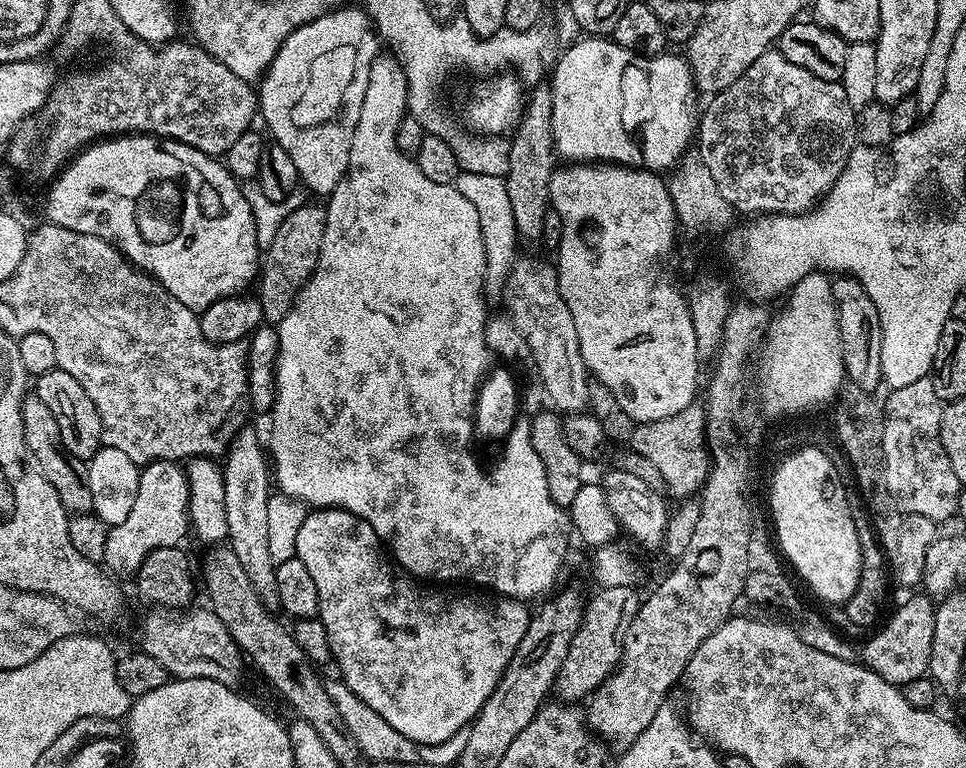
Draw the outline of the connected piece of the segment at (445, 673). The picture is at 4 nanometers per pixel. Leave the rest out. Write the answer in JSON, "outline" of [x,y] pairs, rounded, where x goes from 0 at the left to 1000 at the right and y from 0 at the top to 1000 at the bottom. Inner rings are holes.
{"outline":[[[328,661],[318,668],[316,680],[310,686],[305,724],[317,736],[317,742],[321,742],[321,753],[325,753],[331,790],[329,805],[333,815],[337,815],[337,831],[342,831],[344,858],[347,868],[352,868],[351,884],[366,905],[375,909],[375,914],[379,914],[379,919],[383,919],[387,930],[400,935],[400,940],[404,940],[404,945],[408,945],[412,956],[420,956],[420,961],[428,964],[432,971],[458,969],[468,958],[479,954],[488,944],[489,939],[496,932],[503,909],[507,909],[507,904],[511,904],[511,898],[518,892],[520,878],[528,857],[532,857],[532,846],[536,846],[536,836],[540,836],[547,819],[549,792],[547,797],[548,788],[541,781],[525,779],[492,781],[489,776],[463,776],[460,771],[451,771],[439,781],[439,771],[434,766],[436,762],[428,751],[421,747],[410,750],[411,736],[395,717],[391,695],[387,695],[383,680],[353,661]]]}

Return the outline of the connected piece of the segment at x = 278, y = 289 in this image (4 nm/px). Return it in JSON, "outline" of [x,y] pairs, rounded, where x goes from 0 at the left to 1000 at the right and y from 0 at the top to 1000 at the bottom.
{"outline":[[[307,264],[298,283],[288,294],[284,315],[271,328],[271,353],[267,359],[267,389],[271,398],[273,417],[278,423],[289,423],[306,391],[306,382],[323,359],[327,350],[329,331],[333,326],[333,305],[337,294],[337,271],[331,266]]]}

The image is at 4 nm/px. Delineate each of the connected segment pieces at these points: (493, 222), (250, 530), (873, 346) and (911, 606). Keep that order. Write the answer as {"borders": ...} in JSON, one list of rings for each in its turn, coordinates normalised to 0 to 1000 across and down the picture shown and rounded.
{"borders":[[[[477,223],[470,236],[470,242],[483,262],[492,266],[492,273],[495,275],[504,341],[501,382],[506,392],[511,389],[514,392],[521,387],[523,365],[536,333],[533,326],[537,314],[535,292],[532,289],[532,273],[529,272],[528,255],[524,249],[523,237],[519,229]]],[[[249,556],[241,566],[238,582],[231,595],[230,608],[233,625],[234,678],[237,686],[235,712],[242,716],[251,742],[267,768],[270,781],[278,794],[287,790],[286,737],[277,714],[278,660],[277,651],[284,645],[284,625],[280,618],[280,604],[275,598],[271,573],[261,557]]],[[[866,358],[861,365],[861,382],[867,404],[867,435],[872,451],[874,487],[879,499],[901,512],[913,500],[913,451],[917,445],[913,435],[913,419],[909,398],[901,393],[901,383],[882,359]]],[[[960,775],[940,781],[919,807],[919,814],[892,844],[892,863],[917,888],[934,893],[961,875],[969,793]]]]}

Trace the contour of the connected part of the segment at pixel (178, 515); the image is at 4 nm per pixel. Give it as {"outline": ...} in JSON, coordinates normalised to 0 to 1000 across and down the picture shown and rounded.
{"outline":[[[161,599],[157,604],[148,605],[145,611],[143,643],[139,647],[135,671],[113,686],[108,734],[117,746],[139,747],[147,737],[151,721],[161,714],[183,712],[187,707],[186,702],[193,695],[195,698],[197,693],[195,643],[192,611],[185,603]]]}

